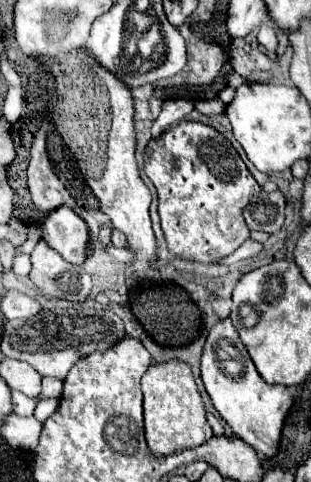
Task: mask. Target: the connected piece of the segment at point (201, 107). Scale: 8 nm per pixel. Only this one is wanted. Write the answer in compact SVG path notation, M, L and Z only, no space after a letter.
M214 97L214 99L197 100L196 109L204 115L220 115L226 111L226 105L218 97Z

